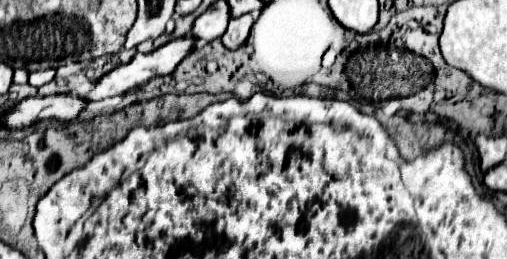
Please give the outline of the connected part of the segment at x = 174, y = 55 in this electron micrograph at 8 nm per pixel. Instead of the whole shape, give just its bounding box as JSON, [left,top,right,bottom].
[84,36,194,102]

